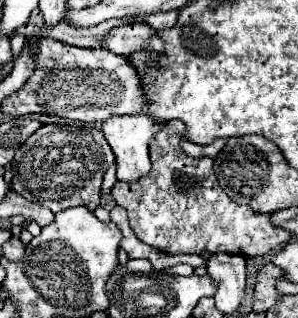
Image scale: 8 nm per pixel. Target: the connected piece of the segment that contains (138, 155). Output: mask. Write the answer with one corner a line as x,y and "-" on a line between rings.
131,115
131,117
111,117
109,121
103,123
101,131
111,145
115,153
115,163
117,163
117,179
123,183
135,183
141,177
145,177
151,169
149,161
149,141
151,137
163,127
163,123
151,121
151,117
145,115

